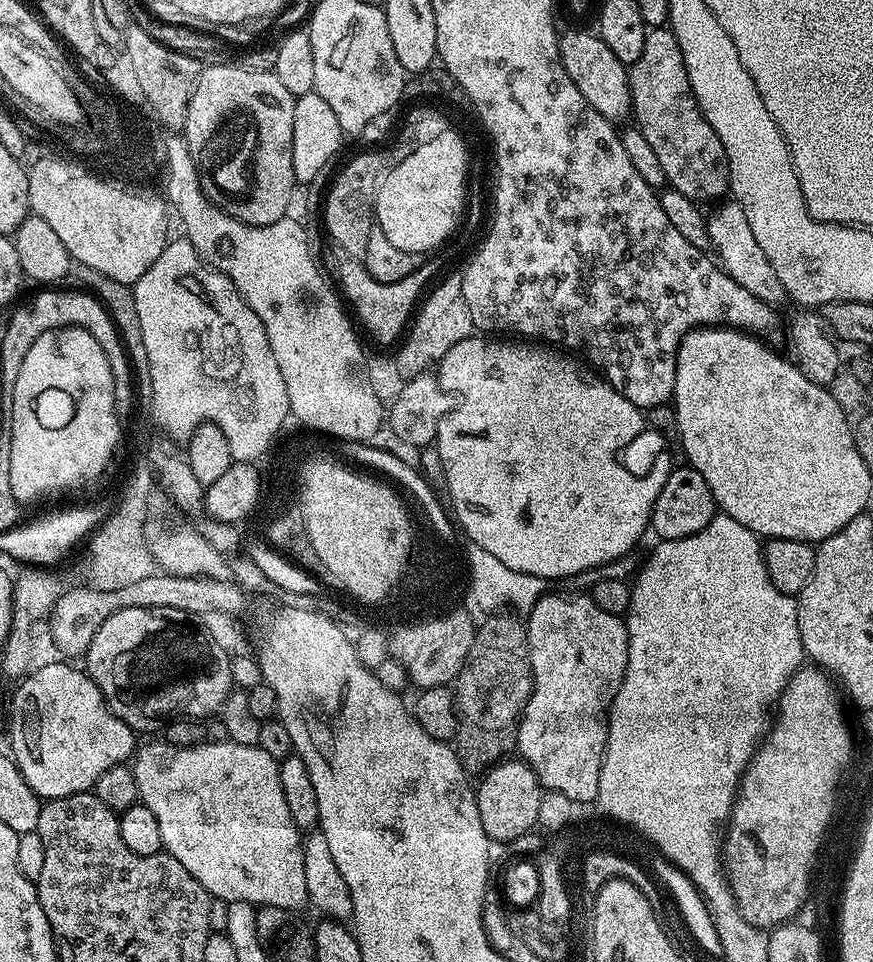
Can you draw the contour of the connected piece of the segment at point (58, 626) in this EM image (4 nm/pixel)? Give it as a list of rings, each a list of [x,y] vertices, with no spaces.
[[[168,575],[162,581],[143,580],[123,591],[113,592],[112,595],[101,595],[100,592],[73,592],[67,599],[58,598],[52,607],[50,625],[52,624],[52,640],[64,652],[72,656],[83,657],[88,651],[94,634],[98,634],[98,626],[123,608],[177,608],[196,614],[201,611],[198,602],[198,576]]]

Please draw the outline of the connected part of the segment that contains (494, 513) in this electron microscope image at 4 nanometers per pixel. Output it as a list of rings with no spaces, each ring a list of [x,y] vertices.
[[[484,334],[467,336],[462,342],[450,346],[450,350],[438,365],[438,379],[441,389],[445,393],[457,392],[460,395],[460,405],[456,409],[445,411],[438,422],[438,430],[434,441],[434,451],[440,456],[440,465],[444,471],[442,484],[448,487],[448,496],[452,499],[450,512],[455,523],[468,535],[467,539],[482,546],[487,553],[494,554],[499,561],[510,566],[511,570],[522,571],[526,574],[537,575],[547,582],[553,580],[563,581],[565,578],[579,572],[588,574],[592,568],[600,568],[603,564],[612,564],[620,560],[640,539],[644,531],[649,531],[652,522],[654,502],[658,502],[658,494],[662,494],[662,486],[666,486],[666,478],[673,470],[674,461],[668,452],[660,452],[652,460],[645,476],[635,476],[627,472],[616,461],[616,455],[623,448],[628,448],[640,436],[640,431],[645,431],[646,416],[641,409],[634,406],[614,386],[599,375],[591,376],[583,372],[572,360],[567,360],[559,351],[548,346],[541,346],[536,342],[516,342],[511,344],[508,338],[489,338]]]

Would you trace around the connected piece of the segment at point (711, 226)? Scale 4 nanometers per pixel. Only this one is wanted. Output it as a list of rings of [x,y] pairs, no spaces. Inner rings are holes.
[[[727,201],[728,204],[718,209],[712,216],[707,217],[707,232],[711,247],[718,250],[717,259],[728,276],[734,278],[740,286],[745,287],[759,301],[764,301],[773,306],[787,301],[787,292],[778,274],[767,261],[766,254],[759,248],[758,242],[751,233],[750,222],[746,219],[745,211],[735,201]]]

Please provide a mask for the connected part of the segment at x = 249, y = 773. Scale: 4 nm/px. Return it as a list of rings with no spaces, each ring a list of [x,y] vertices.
[[[227,738],[219,739],[185,748],[168,746],[165,747],[165,752],[156,752],[154,745],[141,743],[134,756],[136,764],[131,765],[134,778],[138,782],[139,803],[145,804],[154,814],[154,818],[158,818],[158,831],[162,833],[162,842],[164,843],[163,851],[174,858],[178,858],[178,862],[182,862],[182,866],[186,866],[186,870],[190,870],[190,874],[204,887],[209,896],[217,901],[224,900],[223,902],[228,904],[250,902],[261,908],[278,906],[278,910],[303,913],[309,907],[309,902],[306,894],[306,866],[304,865],[302,829],[296,825],[294,818],[290,818],[290,809],[286,806],[286,797],[282,795],[280,765],[274,758],[270,758],[270,754],[266,754],[266,750],[262,750],[257,745],[236,744]]]

